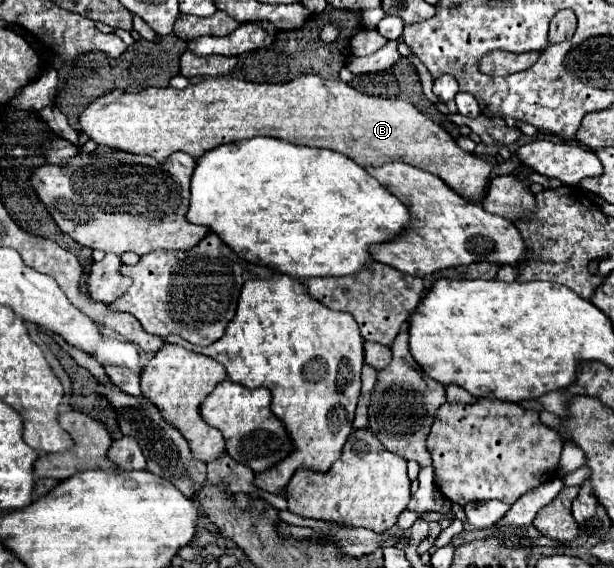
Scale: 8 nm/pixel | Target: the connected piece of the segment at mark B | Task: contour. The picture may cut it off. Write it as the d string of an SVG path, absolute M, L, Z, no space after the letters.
M224 75L202 79L194 85L188 85L186 89L148 87L140 93L112 89L110 93L96 97L88 107L82 109L78 125L80 131L88 135L88 139L92 139L96 145L106 145L110 149L128 151L134 155L150 155L156 161L166 161L176 151L184 151L190 157L198 159L218 145L240 139L252 139L258 135L282 139L294 145L340 151L362 167L380 167L392 161L402 161L440 177L450 189L458 191L462 197L468 197L472 201L482 199L488 175L492 171L490 163L478 159L468 151L462 151L440 125L422 115L412 103L402 99L382 99L364 95L344 81L322 79L318 75L302 75L292 79L290 83L250 83L238 77Z

